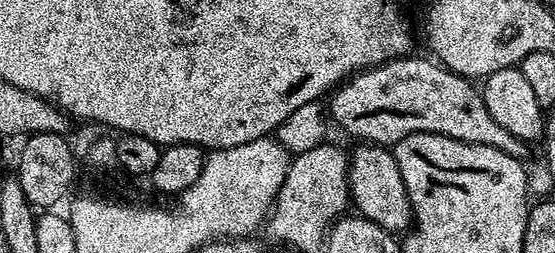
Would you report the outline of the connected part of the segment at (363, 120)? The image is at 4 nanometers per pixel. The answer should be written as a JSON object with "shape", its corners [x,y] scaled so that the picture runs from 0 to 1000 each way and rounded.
{"shape":[[[735,213],[721,233],[683,253],[677,269],[641,285],[632,312],[618,320],[595,368],[595,470],[598,478],[604,470],[629,534],[641,538],[641,557],[665,569],[710,577],[715,561],[723,561],[723,545],[730,545],[737,530],[786,522],[831,561],[888,577],[919,617],[948,621],[951,573],[944,557],[933,553],[924,530],[917,530],[917,514],[895,498],[895,482],[888,482],[888,451],[881,451],[881,435],[874,419],[868,360],[858,336],[854,348],[849,336],[854,328],[843,304],[825,300],[782,233],[768,233],[753,237],[748,213]]]}

